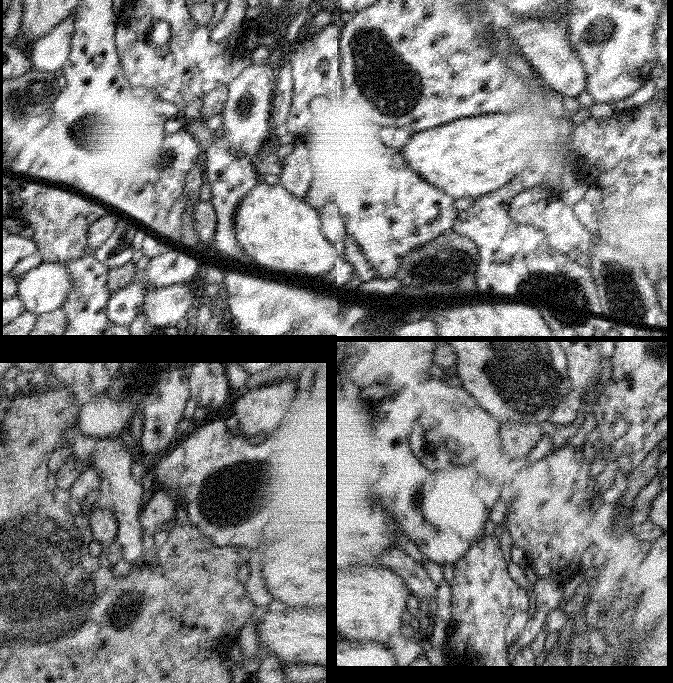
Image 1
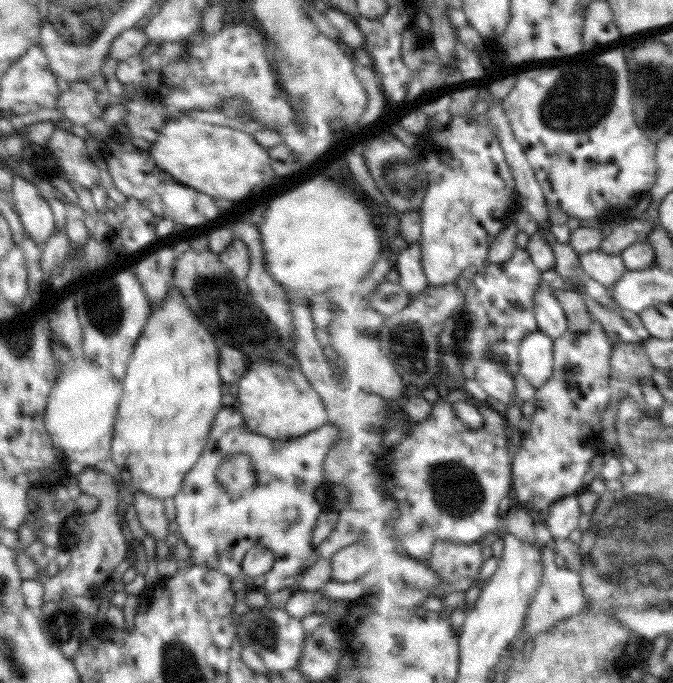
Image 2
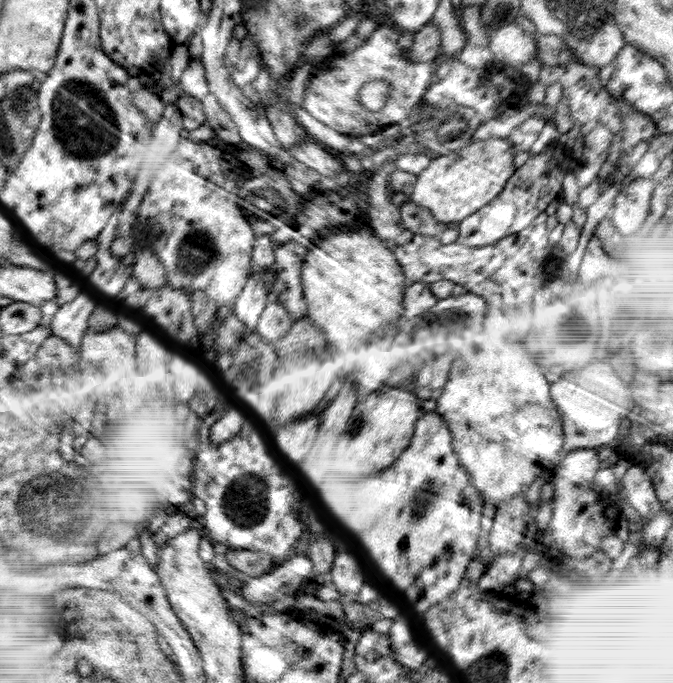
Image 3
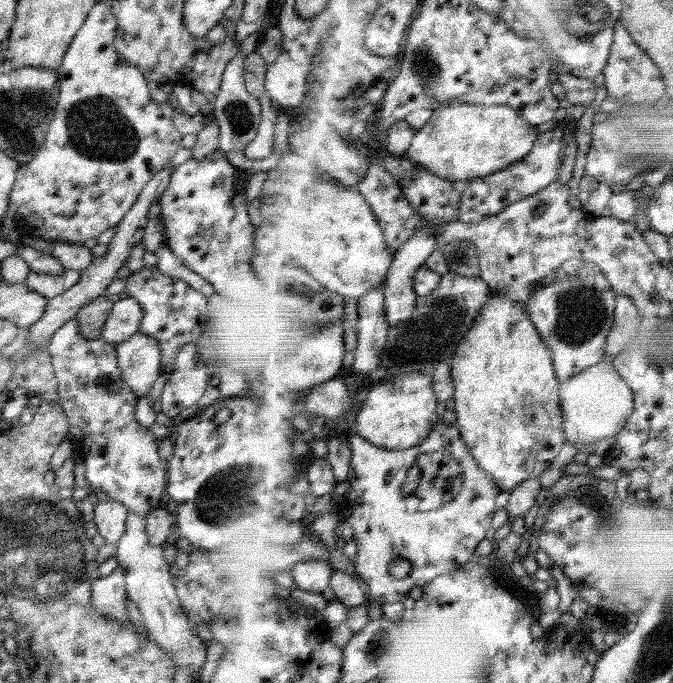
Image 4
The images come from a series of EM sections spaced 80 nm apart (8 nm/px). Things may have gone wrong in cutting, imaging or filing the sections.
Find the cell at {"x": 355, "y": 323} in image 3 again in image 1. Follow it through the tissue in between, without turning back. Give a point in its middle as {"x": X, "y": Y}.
{"x": 280, "y": 233}

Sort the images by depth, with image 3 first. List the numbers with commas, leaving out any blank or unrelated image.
3, 2, 4, 1

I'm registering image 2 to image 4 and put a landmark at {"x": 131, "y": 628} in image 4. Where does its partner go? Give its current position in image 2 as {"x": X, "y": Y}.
{"x": 535, "y": 618}

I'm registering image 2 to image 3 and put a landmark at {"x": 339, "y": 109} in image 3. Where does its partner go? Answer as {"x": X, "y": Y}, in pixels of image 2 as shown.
{"x": 340, "y": 101}

